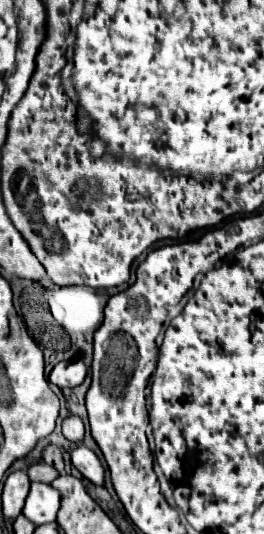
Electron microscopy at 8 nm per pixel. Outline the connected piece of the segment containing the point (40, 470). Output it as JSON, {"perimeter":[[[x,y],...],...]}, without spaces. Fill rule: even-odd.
{"perimeter":[[[40,462],[40,464],[32,464],[30,468],[28,468],[28,476],[30,476],[30,480],[34,482],[34,480],[38,480],[38,482],[52,482],[52,480],[56,480],[60,474],[58,474],[58,470],[54,468],[54,466],[48,466],[48,464],[44,464],[44,462]]]}

